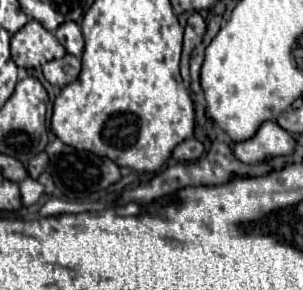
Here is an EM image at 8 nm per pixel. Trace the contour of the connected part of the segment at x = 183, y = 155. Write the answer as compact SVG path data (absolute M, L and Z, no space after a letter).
M190 138L174 148L172 158L178 162L192 162L192 160L198 160L202 156L202 152L204 152L204 146L196 138Z

